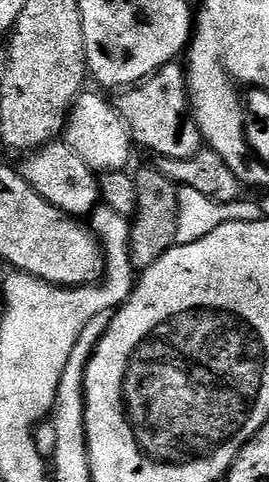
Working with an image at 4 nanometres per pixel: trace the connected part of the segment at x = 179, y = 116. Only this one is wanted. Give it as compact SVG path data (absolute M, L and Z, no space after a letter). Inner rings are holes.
M179 62L167 63L155 75L149 75L143 83L127 88L121 95L124 96L115 100L114 106L137 148L145 147L160 159L189 159L201 151L202 136L190 110L186 71Z

